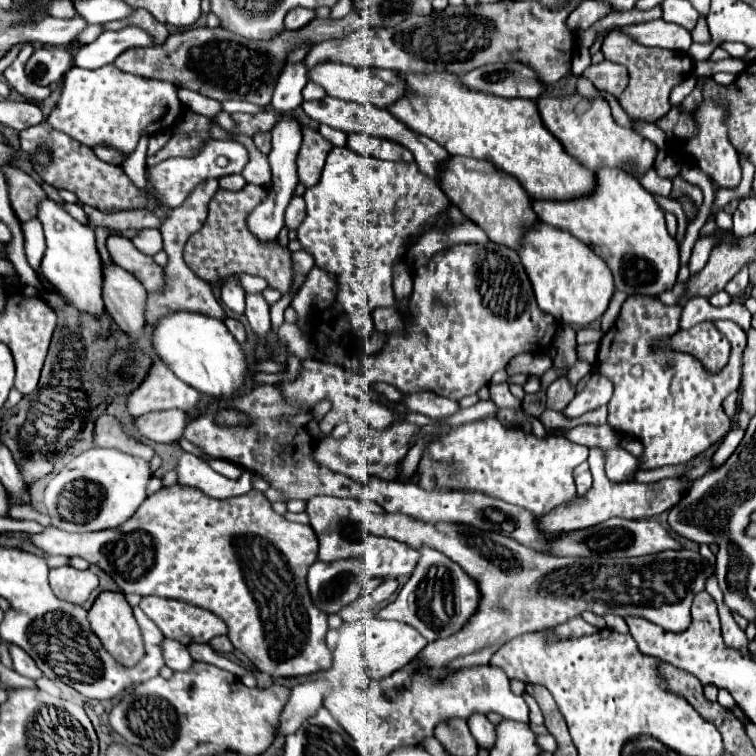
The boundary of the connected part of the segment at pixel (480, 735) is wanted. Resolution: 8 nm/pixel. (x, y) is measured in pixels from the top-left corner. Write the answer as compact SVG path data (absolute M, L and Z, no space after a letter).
M474 714L474 716L468 720L468 724L470 724L470 732L472 732L472 736L476 738L478 746L490 750L490 748L494 746L494 740L496 740L496 726L482 714Z

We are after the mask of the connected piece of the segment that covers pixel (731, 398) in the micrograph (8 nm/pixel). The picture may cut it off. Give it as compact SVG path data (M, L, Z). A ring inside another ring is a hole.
M734 390L732 394L728 394L726 398L724 398L724 412L726 412L726 416L728 418L734 418L734 414L736 414L736 410L738 410L738 390Z

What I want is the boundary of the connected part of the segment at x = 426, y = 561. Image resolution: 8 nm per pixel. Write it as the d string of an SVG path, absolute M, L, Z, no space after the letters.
M422 548L420 562L414 574L402 586L402 590L398 592L398 598L386 608L382 608L376 614L376 618L410 624L428 642L434 642L438 638L446 638L458 632L468 622L468 618L476 612L478 600L480 600L480 592L476 582L458 564L454 564L452 560L448 560L444 554L436 550Z

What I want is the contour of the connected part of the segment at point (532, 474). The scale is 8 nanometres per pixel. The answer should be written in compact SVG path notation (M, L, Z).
M496 418L462 424L446 436L436 436L418 464L420 486L426 490L478 490L544 516L576 496L572 472L588 458L588 448L562 436L544 440L534 434L506 430Z

